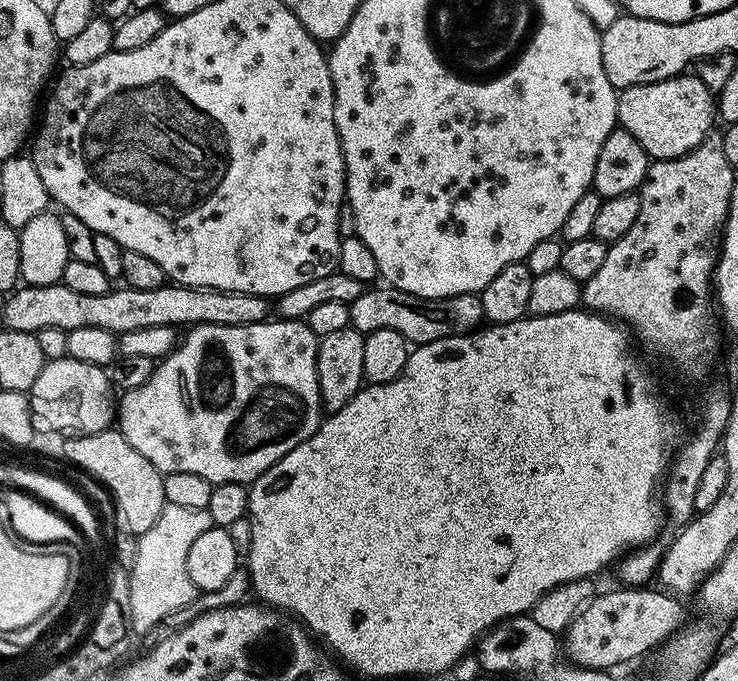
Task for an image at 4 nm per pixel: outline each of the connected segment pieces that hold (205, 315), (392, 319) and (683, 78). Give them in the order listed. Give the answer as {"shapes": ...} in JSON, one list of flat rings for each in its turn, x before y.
{"shapes":[[[175,282,165,283,158,290,134,290,127,286,113,287,106,294,77,294,64,283,50,286,24,284,7,297,4,304,4,328,23,332,41,332,57,328,73,332,82,326,98,326,123,334,130,330,146,330,150,326,176,328,193,324,246,326,262,324,270,316,270,304,265,297,245,292,220,292,217,288,190,288]],[[391,286,376,287,369,287,354,303,348,305,351,327,359,332,367,334,374,330,398,330,398,334,407,338,409,345,419,346,447,336,466,336,485,323,482,302,475,292,431,301]],[[681,74,653,84,639,84,623,89,616,98,616,119,619,127,634,134,634,138,638,138,638,143,642,145,642,150,646,150,652,160,678,158,697,148,708,137,709,132,713,131,712,116,714,120,713,93,708,91,695,74]]]}

